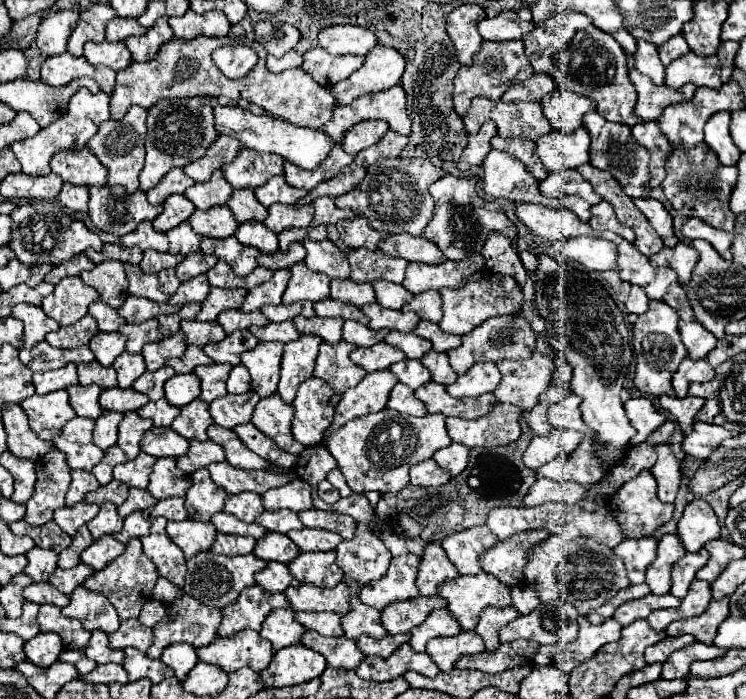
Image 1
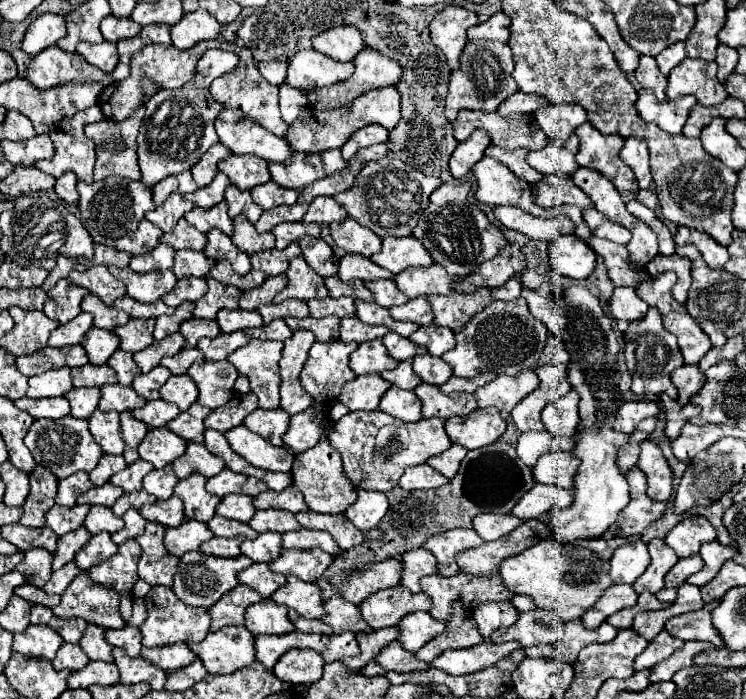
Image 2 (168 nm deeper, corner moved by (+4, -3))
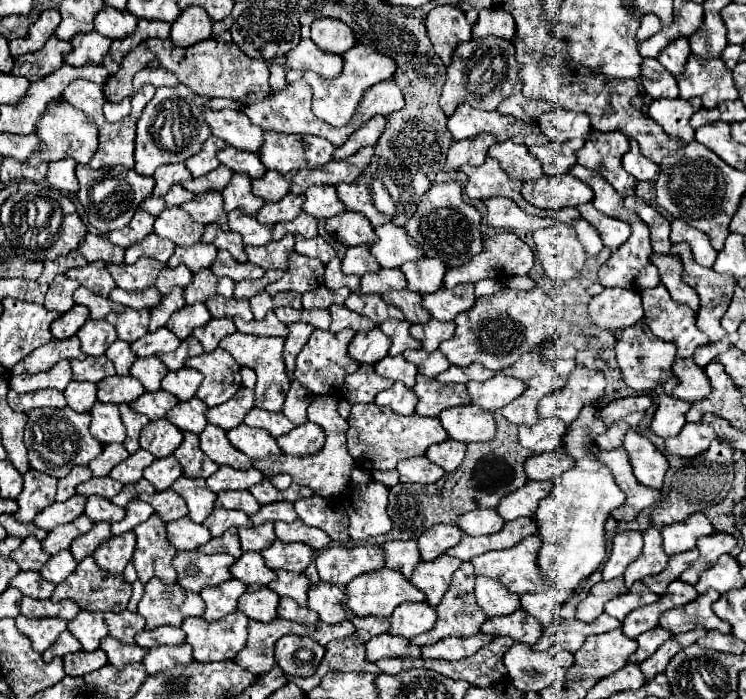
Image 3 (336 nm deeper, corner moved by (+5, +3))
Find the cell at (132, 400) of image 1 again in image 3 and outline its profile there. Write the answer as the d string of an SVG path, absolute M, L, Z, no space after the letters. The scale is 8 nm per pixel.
M115 374L111 378L103 378L97 384L97 400L101 400L101 402L113 402L113 404L127 402L129 404L129 402L137 400L143 392L145 392L145 388L133 376Z

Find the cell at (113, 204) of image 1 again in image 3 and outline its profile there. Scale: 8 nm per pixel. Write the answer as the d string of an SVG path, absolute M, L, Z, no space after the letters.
M77 166L77 178L79 178L79 192L77 198L89 218L89 222L101 230L111 232L117 228L127 226L127 222L133 218L139 204L153 194L155 180L151 176L139 176L135 170L127 170L123 166L111 166L111 168L99 168L93 170L91 166Z

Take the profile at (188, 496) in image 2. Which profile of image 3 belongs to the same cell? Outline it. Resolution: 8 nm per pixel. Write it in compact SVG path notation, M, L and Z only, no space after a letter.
M181 476L179 480L175 480L175 484L171 488L187 502L187 506L189 506L189 518L193 522L203 522L211 514L213 502L215 502L217 494L213 494L207 488L205 480L201 480L201 478L193 480L193 478Z

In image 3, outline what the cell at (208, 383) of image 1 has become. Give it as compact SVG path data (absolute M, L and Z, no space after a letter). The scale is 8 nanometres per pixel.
M215 348L211 352L203 352L201 356L187 358L185 366L195 368L203 374L197 398L203 400L209 408L233 398L235 392L241 388L241 366L237 366L233 356L223 348Z

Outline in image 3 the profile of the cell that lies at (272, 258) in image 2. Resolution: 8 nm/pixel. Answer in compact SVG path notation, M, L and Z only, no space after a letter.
M289 234L279 242L269 242L265 246L245 246L245 252L249 256L249 262L255 266L261 266L263 270L275 268L275 270L287 270L287 258L293 252L295 238Z

